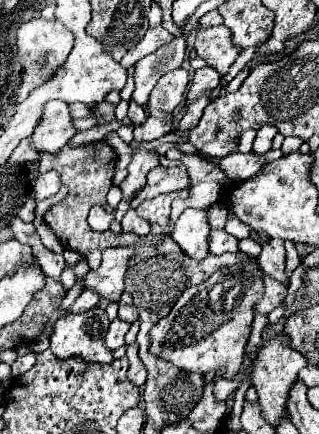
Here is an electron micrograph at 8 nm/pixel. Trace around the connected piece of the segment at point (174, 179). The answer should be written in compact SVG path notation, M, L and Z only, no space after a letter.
M157 166L157 168L153 168L147 176L145 188L131 200L131 208L137 208L147 198L155 198L165 192L175 192L175 190L187 188L187 176L189 174L183 166L173 166L173 168Z

